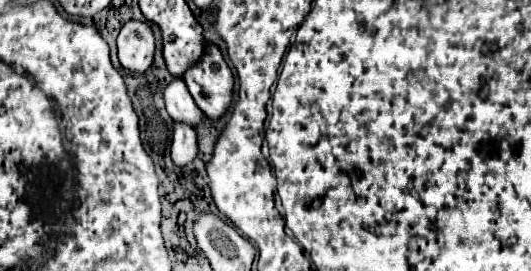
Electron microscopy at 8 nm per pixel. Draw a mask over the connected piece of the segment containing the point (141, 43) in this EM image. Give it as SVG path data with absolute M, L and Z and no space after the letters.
M129 21L123 25L119 37L119 61L125 69L133 73L145 73L153 63L155 53L155 37L147 23Z

